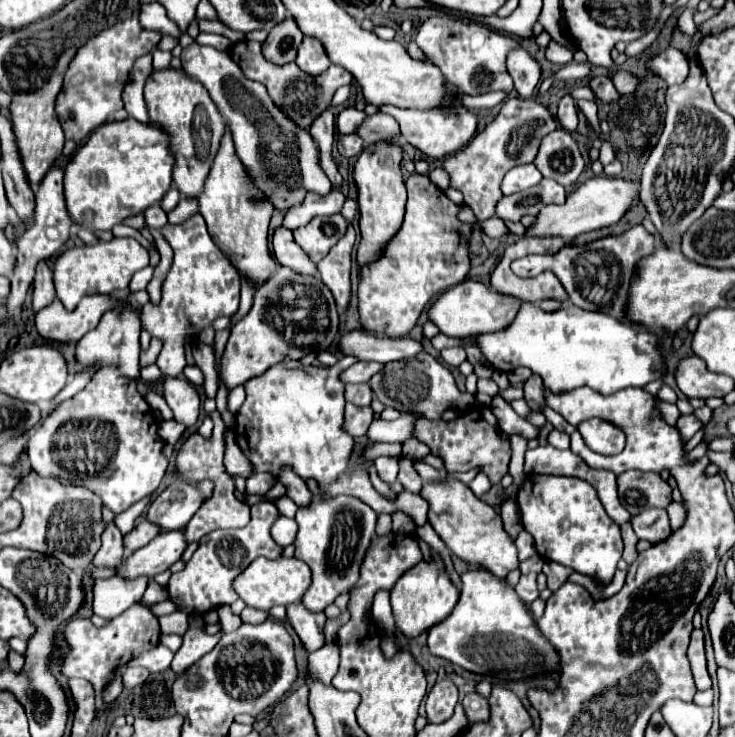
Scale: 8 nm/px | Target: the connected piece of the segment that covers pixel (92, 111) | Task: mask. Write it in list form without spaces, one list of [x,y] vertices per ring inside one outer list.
[[[134,11],[128,19],[120,19],[114,27],[108,27],[90,37],[90,41],[86,41],[86,45],[82,45],[70,59],[64,87],[56,97],[56,115],[66,139],[80,143],[98,125],[106,123],[114,111],[122,109],[122,89],[128,83],[134,61],[150,53],[162,39],[158,31],[144,29],[138,21],[138,15],[140,13]]]

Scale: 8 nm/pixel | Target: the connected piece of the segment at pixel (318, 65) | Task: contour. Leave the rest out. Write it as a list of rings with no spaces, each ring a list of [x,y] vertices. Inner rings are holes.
[[[304,37],[302,45],[298,47],[298,59],[296,59],[296,65],[312,75],[312,77],[318,77],[322,75],[328,67],[330,67],[330,61],[320,45],[320,41],[314,41],[312,37]]]

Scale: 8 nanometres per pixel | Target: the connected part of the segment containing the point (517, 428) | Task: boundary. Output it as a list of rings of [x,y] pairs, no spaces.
[[[494,397],[494,401],[492,401],[492,411],[494,411],[494,415],[496,415],[498,421],[500,421],[500,429],[502,429],[508,437],[520,435],[520,437],[524,437],[524,439],[528,439],[528,441],[530,441],[530,439],[538,439],[540,429],[534,427],[534,425],[530,425],[528,421],[524,421],[520,415],[516,415],[514,409],[512,409],[512,405],[506,403],[502,397]]]

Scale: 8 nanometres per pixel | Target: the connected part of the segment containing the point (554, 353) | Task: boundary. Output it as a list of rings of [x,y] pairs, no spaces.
[[[524,301],[520,305],[520,311],[516,313],[514,321],[506,329],[500,329],[496,333],[474,335],[472,341],[496,371],[510,373],[516,367],[528,367],[532,373],[538,373],[542,377],[544,385],[548,389],[552,389],[554,393],[588,385],[588,387],[596,389],[598,393],[612,395],[626,387],[644,387],[648,381],[662,379],[662,375],[664,375],[662,353],[658,349],[658,339],[652,333],[644,333],[644,329],[630,327],[606,313],[578,309],[576,305],[568,305],[558,311],[548,313],[548,311],[542,311],[540,307],[536,307],[534,303]]]

